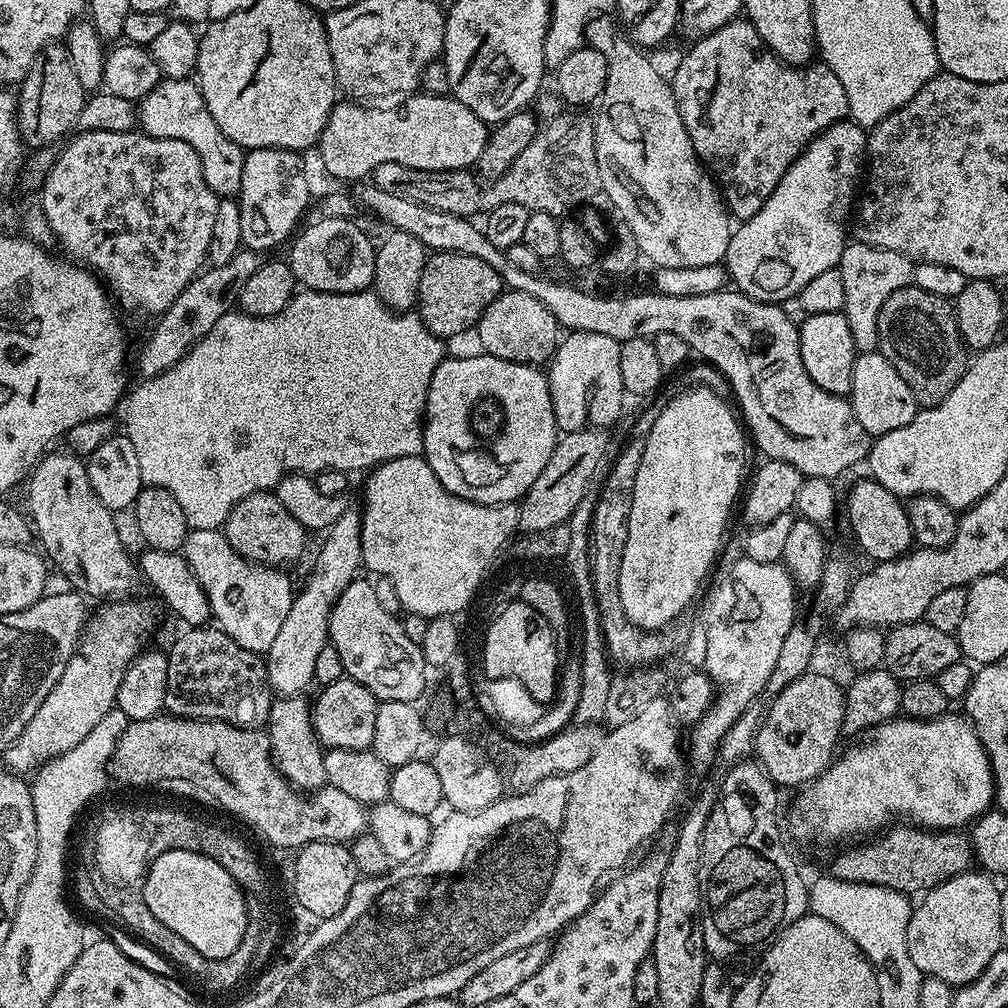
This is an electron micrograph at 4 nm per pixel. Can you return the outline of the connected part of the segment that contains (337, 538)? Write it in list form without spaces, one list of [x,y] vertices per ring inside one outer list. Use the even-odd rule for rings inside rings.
[[[359,507],[348,508],[337,520],[331,521],[324,545],[316,556],[316,565],[304,584],[304,589],[295,593],[286,619],[278,629],[278,638],[270,645],[266,653],[268,677],[273,693],[284,698],[291,698],[307,693],[308,687],[314,684],[314,662],[324,644],[329,643],[328,623],[332,607],[338,602],[342,590],[350,586],[350,582],[357,579],[361,571],[360,559],[360,521],[362,512]],[[328,536],[328,537],[327,537]]]

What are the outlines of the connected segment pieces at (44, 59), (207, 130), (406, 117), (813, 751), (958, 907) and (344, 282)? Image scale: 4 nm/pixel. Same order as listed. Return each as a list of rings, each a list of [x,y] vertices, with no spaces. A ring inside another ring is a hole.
[[[60,42],[45,46],[30,66],[26,78],[18,85],[16,117],[25,145],[35,150],[55,145],[55,140],[63,141],[76,128],[85,99],[82,82],[78,82],[74,66],[70,66],[68,49]]]
[[[161,79],[160,84],[139,101],[138,124],[147,136],[170,138],[186,142],[186,146],[194,146],[194,154],[198,154],[202,162],[202,174],[217,197],[232,198],[239,193],[245,149],[238,147],[230,138],[226,138],[226,134],[222,134],[222,130],[218,130],[218,122],[214,122],[195,79]]]
[[[408,94],[400,102],[397,108],[369,106],[364,102],[338,102],[333,106],[320,135],[318,153],[325,170],[334,179],[363,181],[371,177],[372,171],[382,166],[382,162],[398,162],[423,172],[462,172],[478,164],[479,155],[487,144],[489,125],[478,119],[466,106],[462,106],[462,102],[458,102],[455,96]]]
[[[809,670],[794,678],[790,686],[771,697],[756,736],[755,759],[773,784],[781,789],[799,789],[815,782],[832,764],[838,752],[836,743],[840,740],[840,731],[843,733],[846,728],[845,689],[816,671]]]
[[[969,870],[942,882],[923,893],[912,909],[910,926],[906,926],[906,946],[914,966],[925,977],[942,978],[942,982],[959,986],[973,984],[986,970],[990,958],[1000,951],[1000,890],[991,875]]]
[[[320,216],[291,241],[292,253],[287,253],[286,259],[297,281],[307,291],[350,294],[372,288],[376,244],[354,221]]]

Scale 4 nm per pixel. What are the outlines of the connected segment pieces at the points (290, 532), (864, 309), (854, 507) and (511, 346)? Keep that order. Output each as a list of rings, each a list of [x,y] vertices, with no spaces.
[[[271,491],[255,492],[242,498],[242,502],[230,510],[222,531],[235,552],[253,564],[288,566],[284,564],[294,563],[304,552],[305,528],[287,512],[286,506],[282,506]]]
[[[852,242],[845,247],[838,267],[842,274],[842,282],[846,286],[843,313],[844,321],[850,325],[852,347],[857,353],[875,352],[880,347],[878,314],[882,314],[886,298],[890,298],[894,290],[907,288],[912,284],[913,261],[907,260],[894,250],[882,250],[869,244]]]
[[[871,478],[858,481],[848,492],[848,524],[852,527],[857,546],[872,562],[897,560],[899,556],[906,555],[914,544],[908,510],[901,497]]]
[[[505,290],[500,293],[498,298],[494,298],[494,302],[490,302],[490,306],[486,306],[482,318],[476,323],[474,336],[480,339],[480,344],[484,347],[481,349],[487,355],[493,356],[494,358],[502,358],[506,362],[544,366],[556,354],[556,345],[561,339],[562,328],[557,324],[550,310],[536,298],[531,297],[530,294]]]

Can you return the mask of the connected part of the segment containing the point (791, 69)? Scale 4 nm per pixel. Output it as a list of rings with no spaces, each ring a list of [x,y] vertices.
[[[744,18],[731,20],[726,26],[711,32],[709,36],[699,37],[693,44],[696,45],[681,58],[680,65],[676,68],[676,77],[671,77],[670,80],[674,102],[678,106],[678,114],[682,114],[682,126],[686,126],[686,134],[690,134],[690,142],[694,146],[701,164],[708,169],[712,179],[716,181],[716,186],[723,195],[729,213],[737,221],[743,222],[754,218],[754,214],[758,214],[758,210],[762,210],[766,198],[770,198],[770,194],[774,194],[774,186],[778,186],[782,174],[786,174],[788,167],[804,153],[805,146],[815,136],[822,134],[827,128],[848,116],[846,90],[842,90],[842,82],[838,82],[838,74],[834,74],[834,70],[830,70],[828,65],[823,62],[813,62],[800,67],[782,64],[780,59],[762,42],[758,30],[754,30],[754,26]]]

